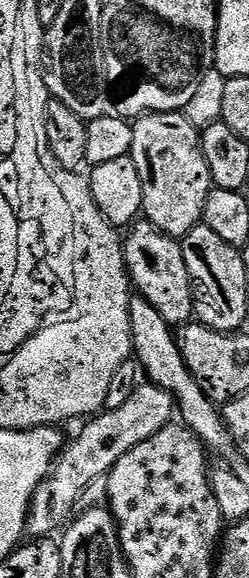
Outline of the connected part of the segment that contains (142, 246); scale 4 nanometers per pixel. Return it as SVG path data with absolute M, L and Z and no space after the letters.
M150 223L136 224L128 233L131 234L126 234L123 258L132 286L154 307L157 315L165 319L167 325L182 327L188 324L195 317L195 291L189 267L185 267L182 244Z

